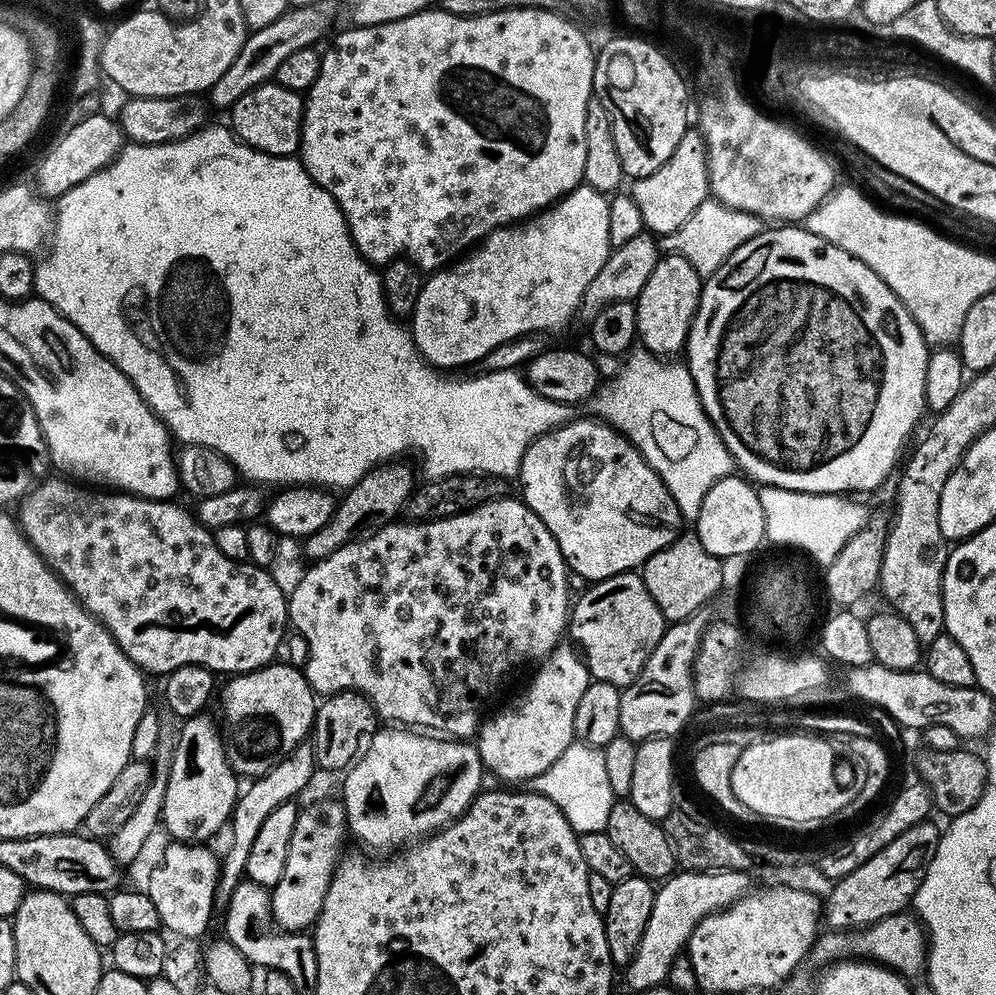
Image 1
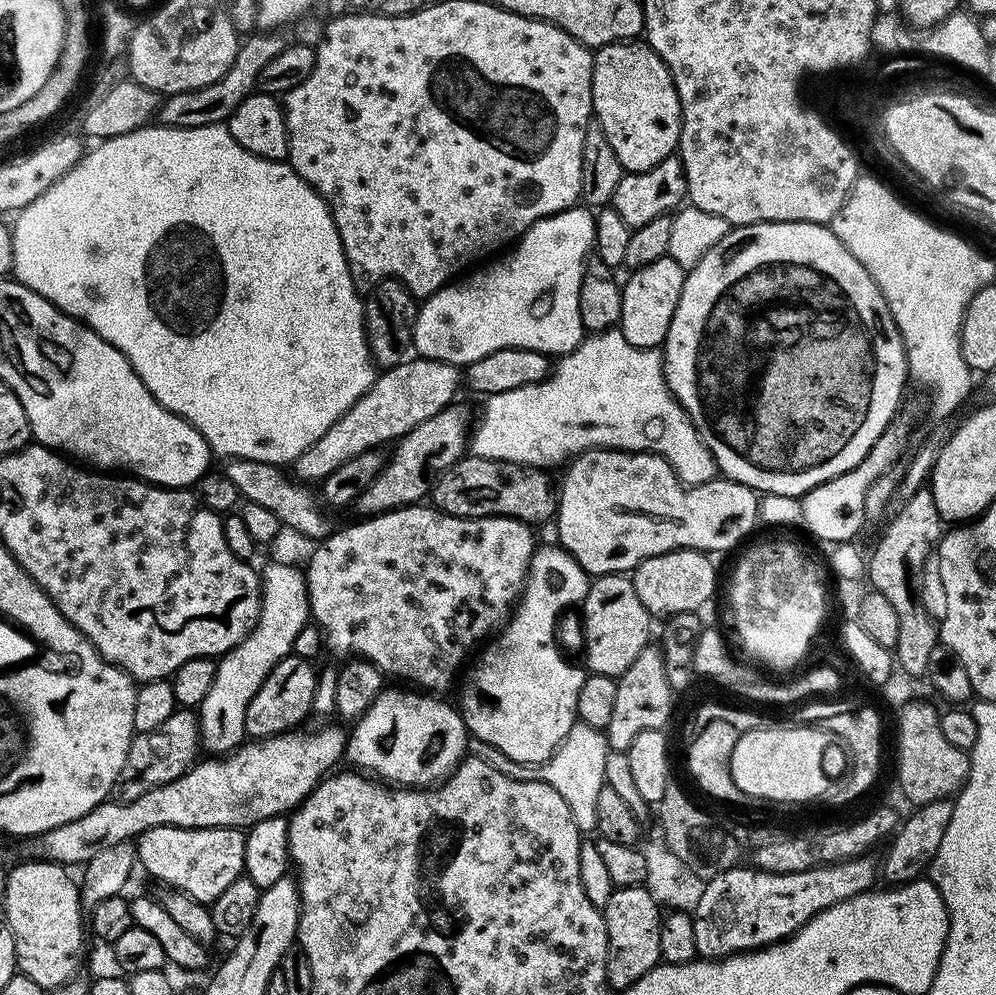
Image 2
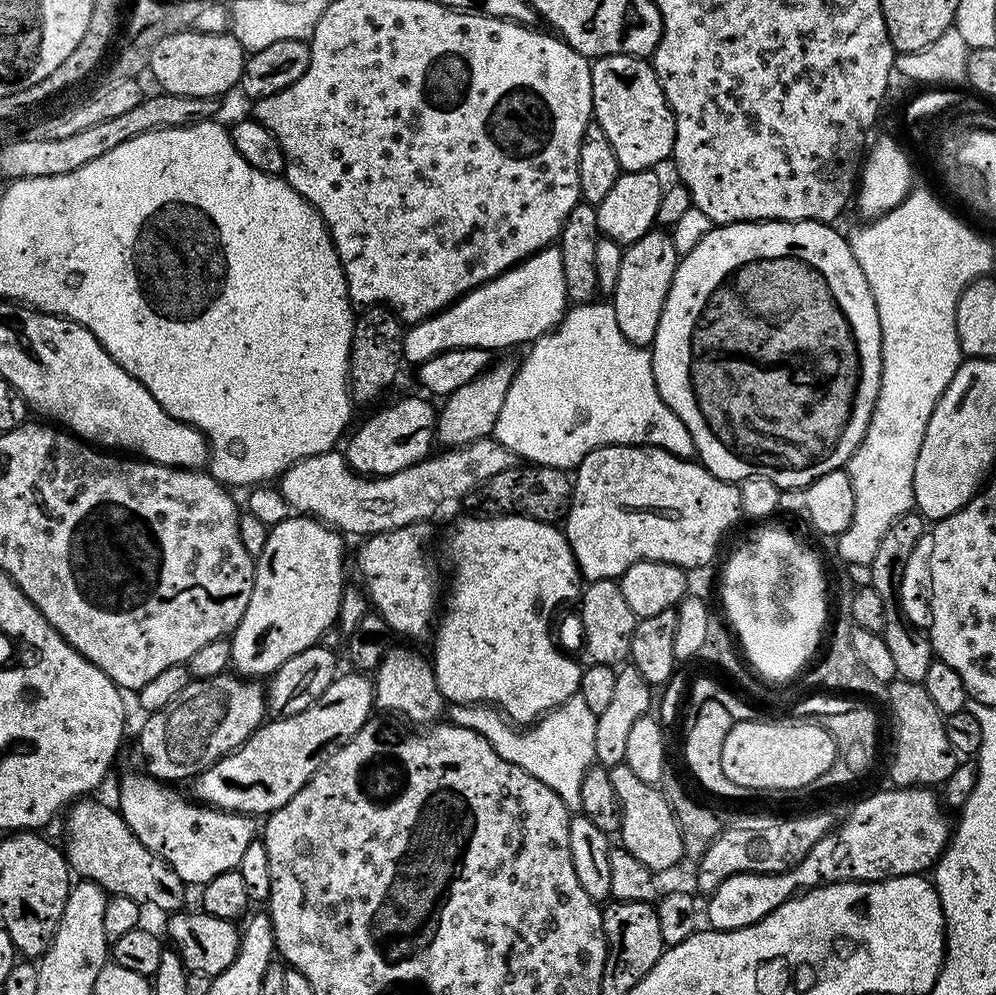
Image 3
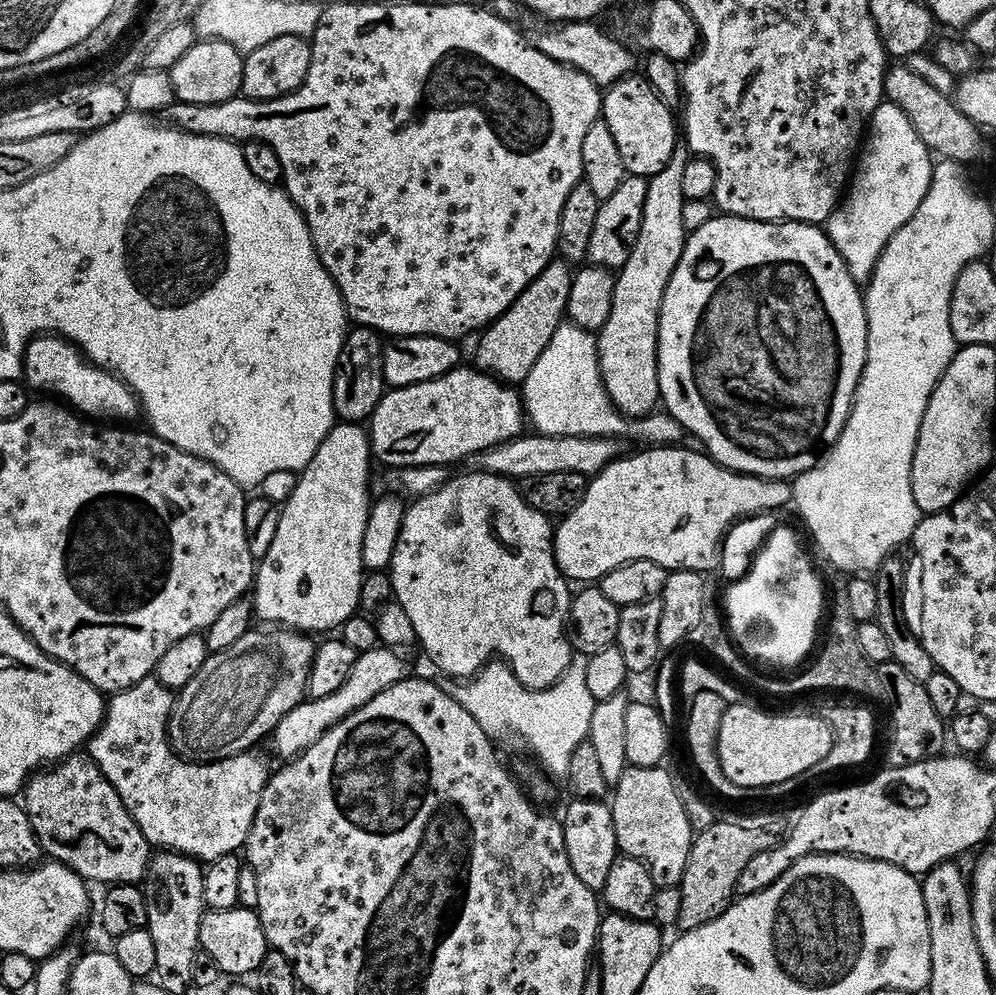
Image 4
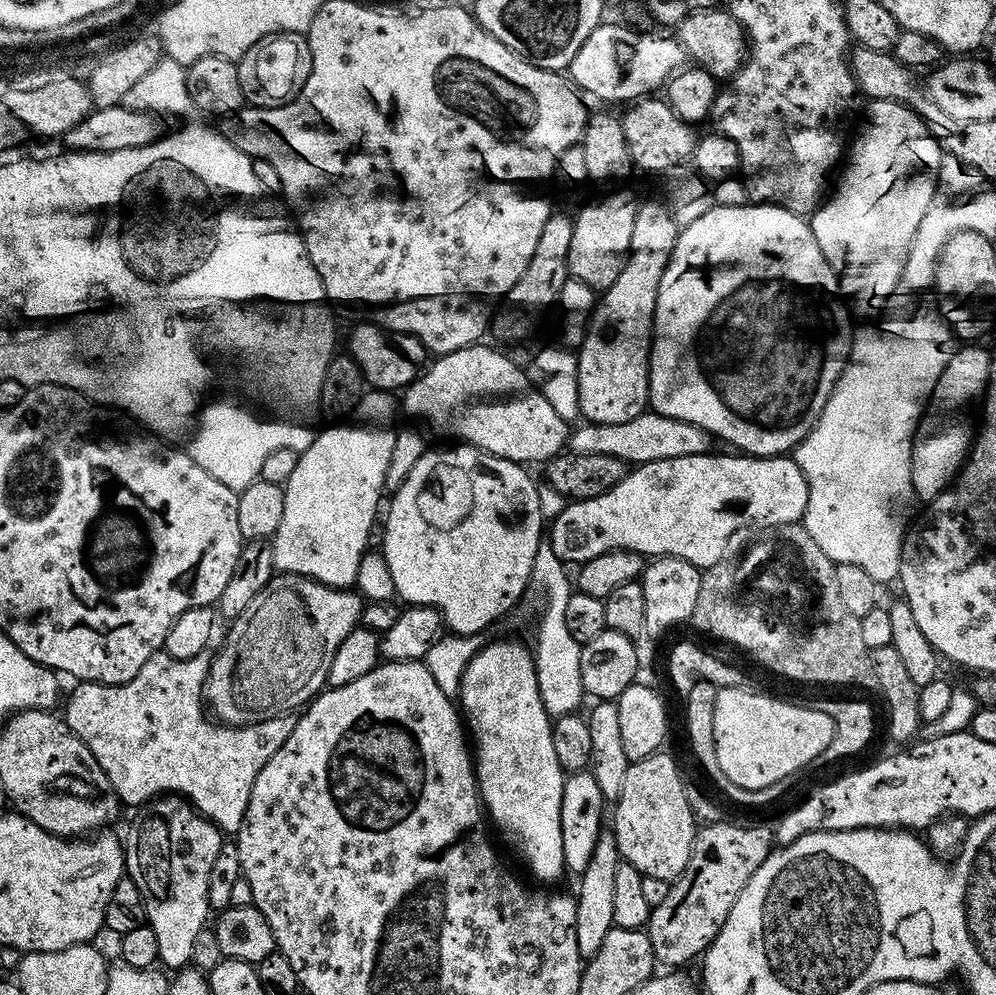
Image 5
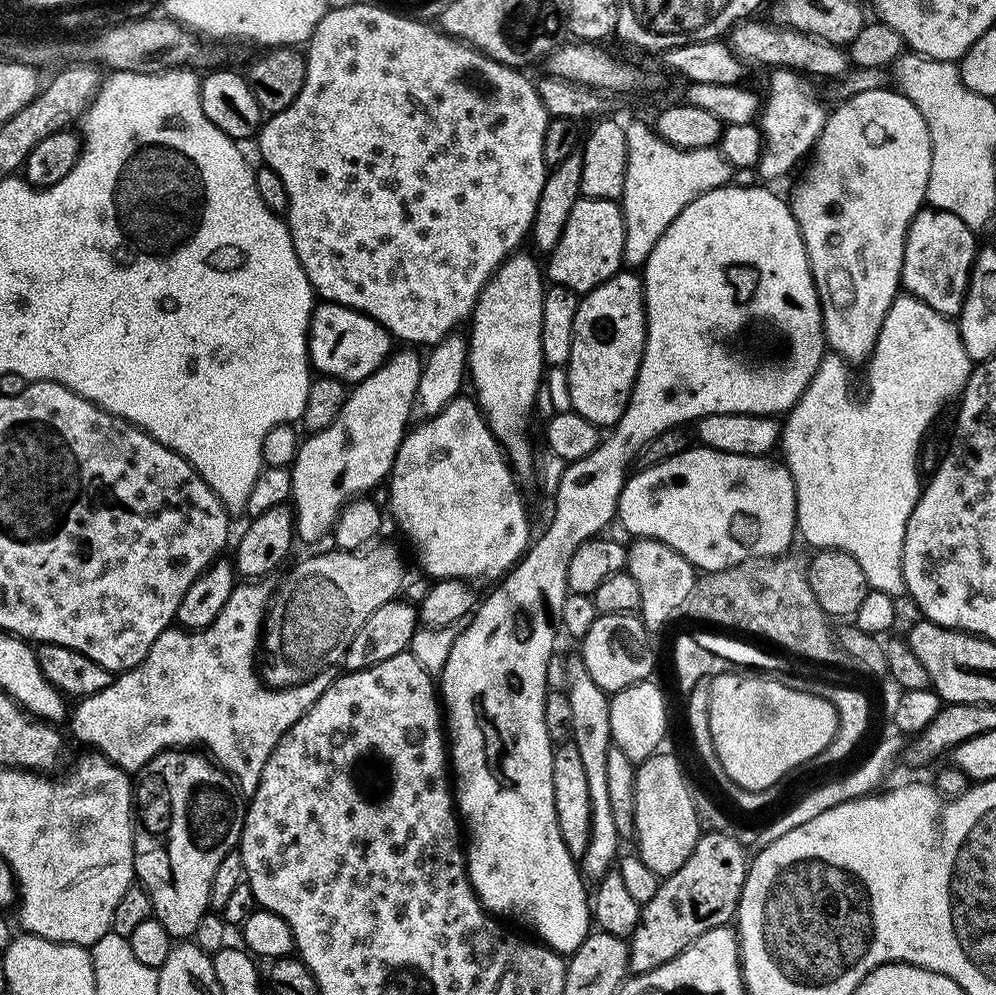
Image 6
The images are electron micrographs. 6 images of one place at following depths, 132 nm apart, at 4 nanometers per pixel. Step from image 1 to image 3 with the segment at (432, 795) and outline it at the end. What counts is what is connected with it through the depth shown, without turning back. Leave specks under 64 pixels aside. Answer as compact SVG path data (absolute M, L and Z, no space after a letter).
M392 648L385 651L384 657L374 671L374 687L376 689L377 709L385 708L388 712L397 712L408 720L413 720L416 726L428 726L441 719L440 711L446 708L444 695L438 690L436 675L432 669L432 661L427 655L415 652L412 648Z

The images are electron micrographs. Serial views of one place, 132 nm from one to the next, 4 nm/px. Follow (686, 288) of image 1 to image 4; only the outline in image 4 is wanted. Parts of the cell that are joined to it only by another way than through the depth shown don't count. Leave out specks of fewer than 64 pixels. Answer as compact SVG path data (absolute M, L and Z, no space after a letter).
M677 139L674 154L658 174L647 177L646 203L642 206L642 226L638 226L638 238L630 250L630 258L615 273L614 302L610 302L610 318L600 327L596 336L596 357L600 363L600 377L604 389L608 392L610 402L625 418L643 418L657 411L660 400L658 386L658 366L656 365L656 343L660 329L660 307L666 294L666 286L670 282L670 274L674 274L674 266L678 266L678 258L682 258L686 229L682 210L685 198L682 194L683 171L686 162L691 160L691 152L685 141Z

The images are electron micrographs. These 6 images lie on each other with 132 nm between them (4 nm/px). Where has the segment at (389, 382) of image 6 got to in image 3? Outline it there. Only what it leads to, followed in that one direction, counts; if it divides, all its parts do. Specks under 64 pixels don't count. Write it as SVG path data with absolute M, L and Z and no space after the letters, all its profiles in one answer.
M289 514L282 522L271 525L262 554L255 557L256 573L250 606L242 614L242 622L232 631L231 667L245 678L268 678L294 654L317 647L328 628L337 623L346 579L344 579L344 540L339 531L320 520L303 514Z

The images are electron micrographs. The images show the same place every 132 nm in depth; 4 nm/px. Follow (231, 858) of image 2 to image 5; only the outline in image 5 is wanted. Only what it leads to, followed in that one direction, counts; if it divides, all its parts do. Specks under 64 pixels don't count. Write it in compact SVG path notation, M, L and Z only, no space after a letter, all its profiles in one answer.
M155 652L130 678L130 682L121 684L89 684L80 682L76 689L63 701L62 717L77 738L89 747L98 760L98 765L110 778L112 788L120 797L121 805L140 804L144 806L153 798L165 794L179 794L196 809L200 815L214 821L221 832L235 834L239 832L246 806L250 802L250 790L258 770L274 758L274 754L290 738L297 722L295 715L275 716L257 724L244 724L233 728L231 724L213 722L206 711L204 683L208 677L210 656L208 652L194 658L176 660L169 652Z

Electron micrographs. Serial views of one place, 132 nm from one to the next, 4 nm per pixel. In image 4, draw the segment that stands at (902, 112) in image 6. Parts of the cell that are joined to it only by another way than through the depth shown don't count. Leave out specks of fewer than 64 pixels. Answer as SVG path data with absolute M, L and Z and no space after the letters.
M881 102L874 110L866 129L866 139L863 141L854 175L840 203L826 221L829 242L838 250L838 254L846 262L850 274L857 282L867 281L872 275L878 258L884 253L885 246L890 242L890 238L912 217L914 210L918 210L930 186L933 163L933 157L922 142L922 138L918 138L914 126L910 126L910 118L906 118L906 114L898 110L898 106Z

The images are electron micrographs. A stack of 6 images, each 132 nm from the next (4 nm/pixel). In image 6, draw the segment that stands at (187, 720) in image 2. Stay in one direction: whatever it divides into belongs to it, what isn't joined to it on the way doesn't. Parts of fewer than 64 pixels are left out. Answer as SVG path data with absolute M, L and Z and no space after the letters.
M373 543L363 550L331 550L308 556L293 566L270 596L270 603L262 629L262 679L274 688L293 688L306 682L312 676L331 669L331 664L339 665L344 652L358 634L362 622L378 610L378 606L389 604L401 595L405 587L404 560L392 544Z

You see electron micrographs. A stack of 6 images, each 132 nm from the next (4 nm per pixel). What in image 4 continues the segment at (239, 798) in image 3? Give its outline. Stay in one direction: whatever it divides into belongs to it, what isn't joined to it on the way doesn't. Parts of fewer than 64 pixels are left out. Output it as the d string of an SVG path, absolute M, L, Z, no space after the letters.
M377 646L359 653L354 666L350 668L350 674L346 674L346 682L342 682L342 686L338 686L338 690L334 690L334 694L326 694L326 698L317 700L305 699L298 706L294 706L294 710L290 710L290 714L286 714L280 719L278 726L270 734L273 750L278 755L284 756L280 758L300 755L337 720L358 710L358 706L366 706L366 702L370 702L370 698L374 698L374 694L386 690L386 686L394 686L394 682L405 679L409 675L410 669L408 669L407 662L396 652L399 651L392 646Z

